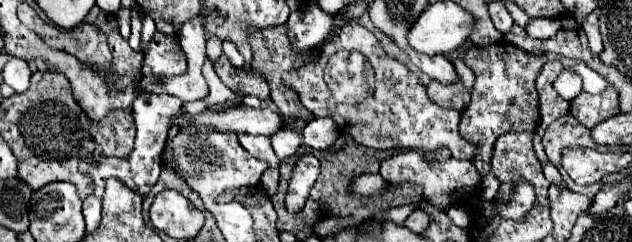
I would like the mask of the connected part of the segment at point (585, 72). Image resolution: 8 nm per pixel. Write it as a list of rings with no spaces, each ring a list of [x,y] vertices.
[[[583,62],[567,68],[571,72],[575,72],[577,76],[581,76],[583,80],[583,90],[589,94],[599,94],[601,90],[605,90],[605,78],[601,78],[601,74],[597,74],[595,70],[591,70],[589,66],[585,66]]]

